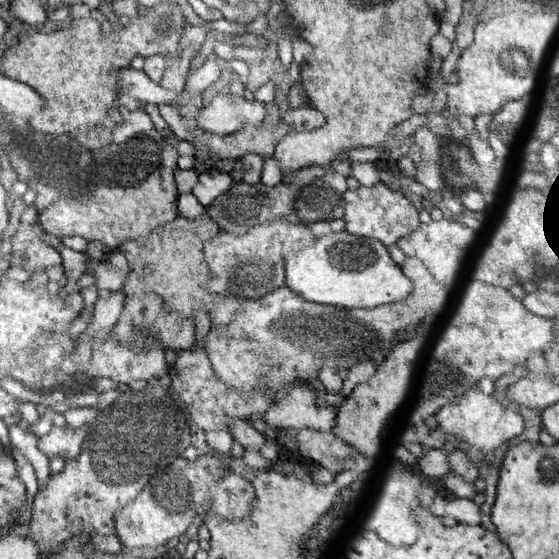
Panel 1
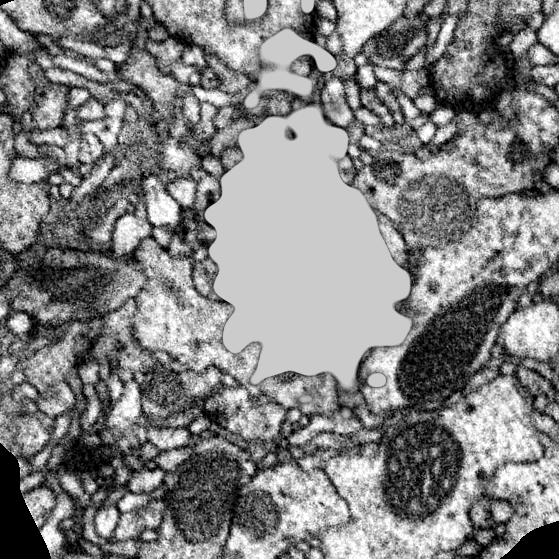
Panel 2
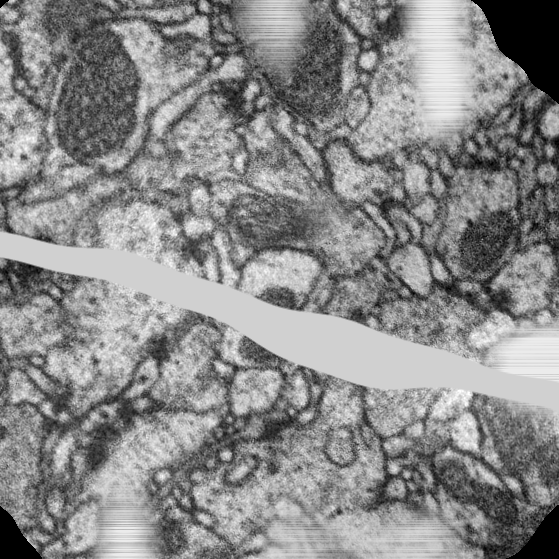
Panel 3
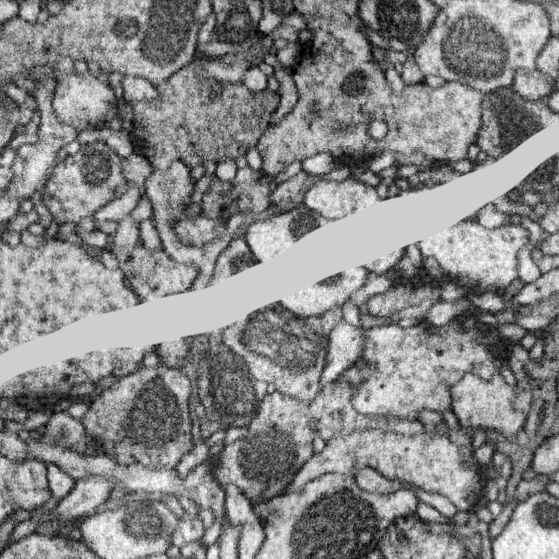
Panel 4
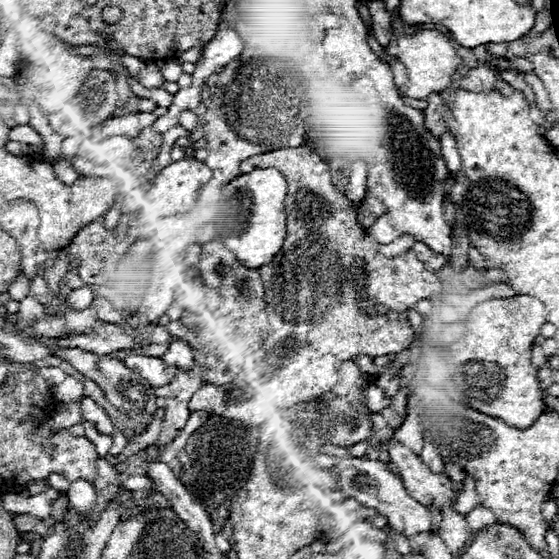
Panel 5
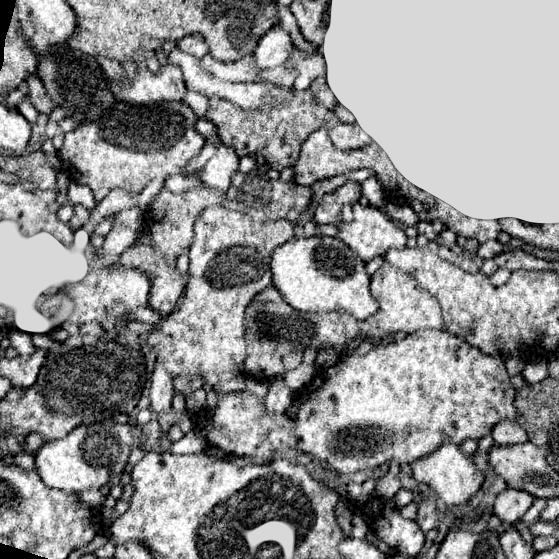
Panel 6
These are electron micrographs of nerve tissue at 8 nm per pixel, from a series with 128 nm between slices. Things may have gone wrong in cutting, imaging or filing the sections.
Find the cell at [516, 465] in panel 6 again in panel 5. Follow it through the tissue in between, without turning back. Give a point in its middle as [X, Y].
[382, 22]

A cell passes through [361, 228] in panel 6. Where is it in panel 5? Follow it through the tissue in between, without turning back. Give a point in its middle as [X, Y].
[175, 191]

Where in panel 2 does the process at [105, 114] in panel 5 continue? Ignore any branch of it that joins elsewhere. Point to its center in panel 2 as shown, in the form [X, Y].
[406, 38]

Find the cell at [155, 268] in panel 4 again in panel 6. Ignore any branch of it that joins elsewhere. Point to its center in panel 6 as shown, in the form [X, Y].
[167, 286]

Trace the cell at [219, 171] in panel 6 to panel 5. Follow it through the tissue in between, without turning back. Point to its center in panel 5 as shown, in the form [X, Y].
[154, 369]

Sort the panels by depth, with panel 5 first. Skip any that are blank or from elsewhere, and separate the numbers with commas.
5, 2, 1, 6, 3, 4

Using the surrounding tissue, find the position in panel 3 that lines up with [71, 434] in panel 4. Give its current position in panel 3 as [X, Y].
[359, 20]

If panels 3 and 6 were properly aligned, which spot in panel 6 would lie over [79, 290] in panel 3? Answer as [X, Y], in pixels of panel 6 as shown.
[392, 442]

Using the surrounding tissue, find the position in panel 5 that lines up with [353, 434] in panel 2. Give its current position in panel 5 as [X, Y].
[446, 263]

